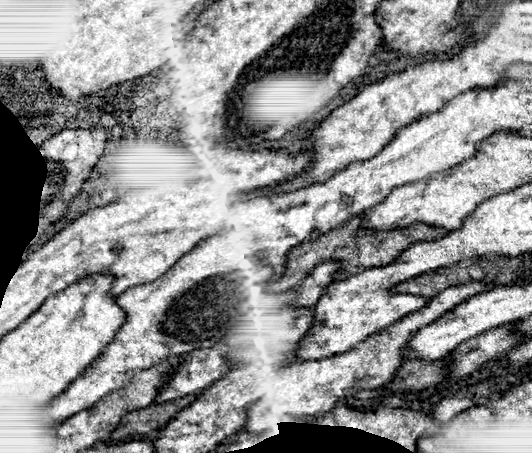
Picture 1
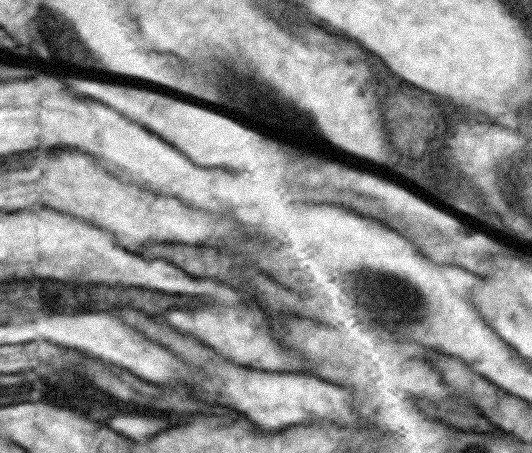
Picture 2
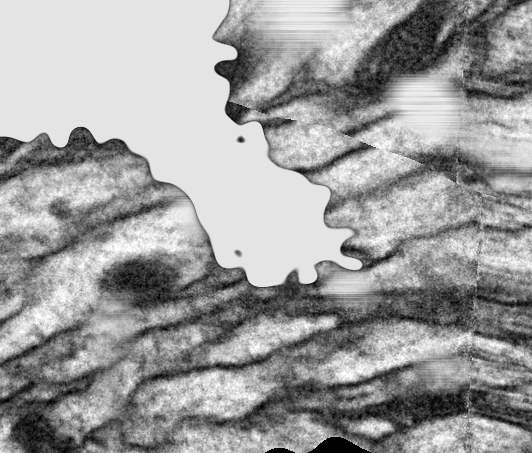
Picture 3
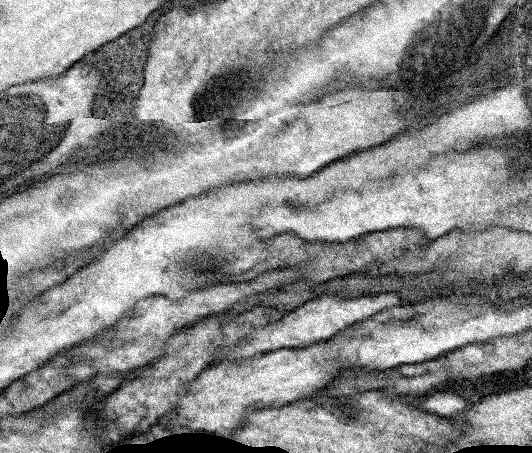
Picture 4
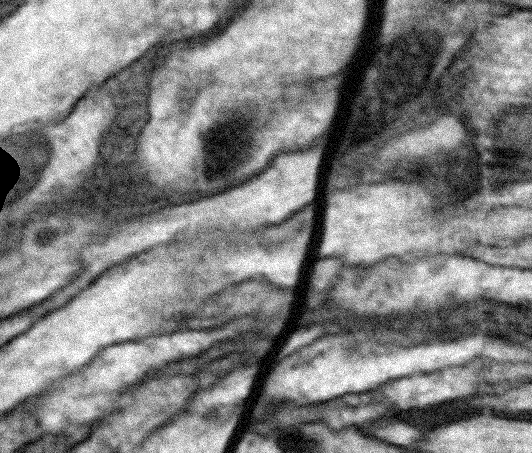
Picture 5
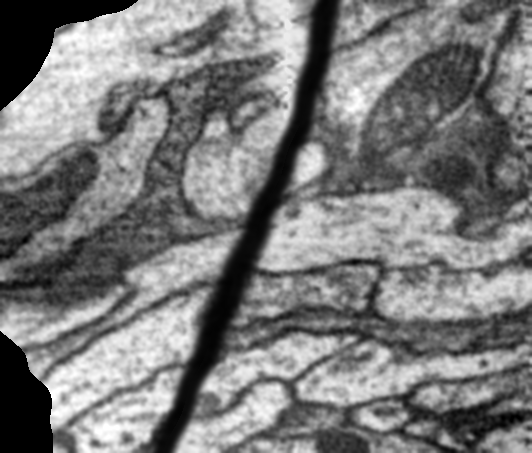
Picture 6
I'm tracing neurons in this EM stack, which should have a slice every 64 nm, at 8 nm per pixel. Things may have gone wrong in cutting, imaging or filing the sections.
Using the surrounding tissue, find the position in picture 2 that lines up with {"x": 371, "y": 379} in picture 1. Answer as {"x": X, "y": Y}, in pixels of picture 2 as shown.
{"x": 211, "y": 395}

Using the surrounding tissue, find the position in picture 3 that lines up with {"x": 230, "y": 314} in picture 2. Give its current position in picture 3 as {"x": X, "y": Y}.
{"x": 280, "y": 314}

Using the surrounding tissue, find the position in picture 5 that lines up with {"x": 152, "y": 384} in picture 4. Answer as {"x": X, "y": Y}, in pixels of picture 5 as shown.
{"x": 126, "y": 431}

